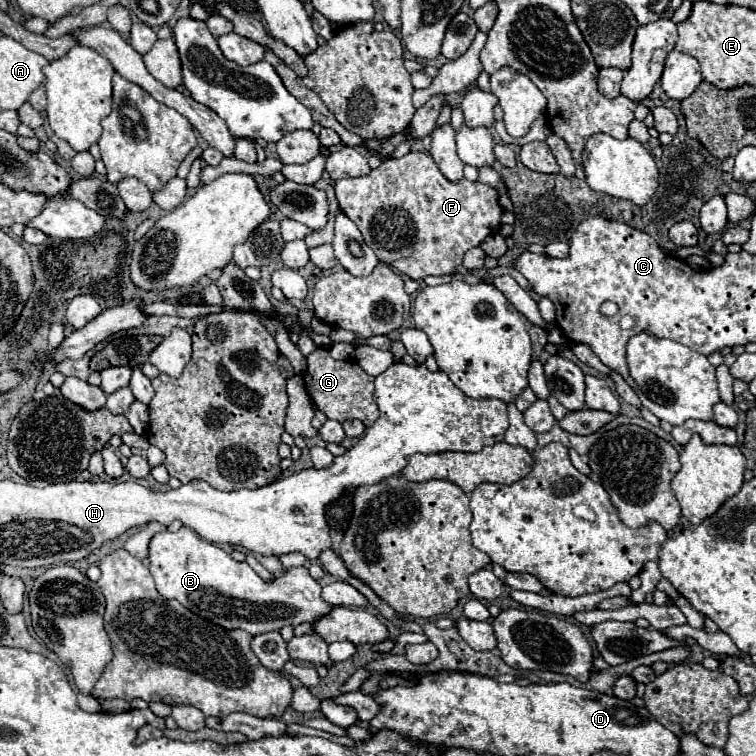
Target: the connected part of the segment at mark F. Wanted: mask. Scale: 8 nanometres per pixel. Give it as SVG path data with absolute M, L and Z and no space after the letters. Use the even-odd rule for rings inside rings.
M409 151L401 159L385 159L381 167L371 169L369 175L339 179L333 187L339 207L359 227L365 243L375 251L377 259L415 281L425 279L427 275L459 273L463 255L481 245L485 237L497 233L501 227L503 209L499 205L499 193L493 187L469 179L449 181L443 177L433 157L421 151Z

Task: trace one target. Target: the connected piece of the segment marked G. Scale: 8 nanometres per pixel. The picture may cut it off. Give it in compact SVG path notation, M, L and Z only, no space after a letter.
M321 347L307 355L306 360L307 374L303 374L306 391L319 411L339 423L345 419L359 419L365 427L371 427L379 419L379 409L373 401L373 377L355 361L335 361L329 357L329 351Z

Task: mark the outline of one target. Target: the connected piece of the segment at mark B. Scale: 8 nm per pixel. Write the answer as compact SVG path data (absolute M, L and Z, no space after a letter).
M189 527L175 533L157 533L149 543L149 561L157 591L165 599L177 599L199 617L225 629L243 629L253 637L279 631L285 625L313 623L331 611L331 605L321 599L321 585L309 575L307 567L287 569L275 577L275 583L265 583L247 563L235 561Z

